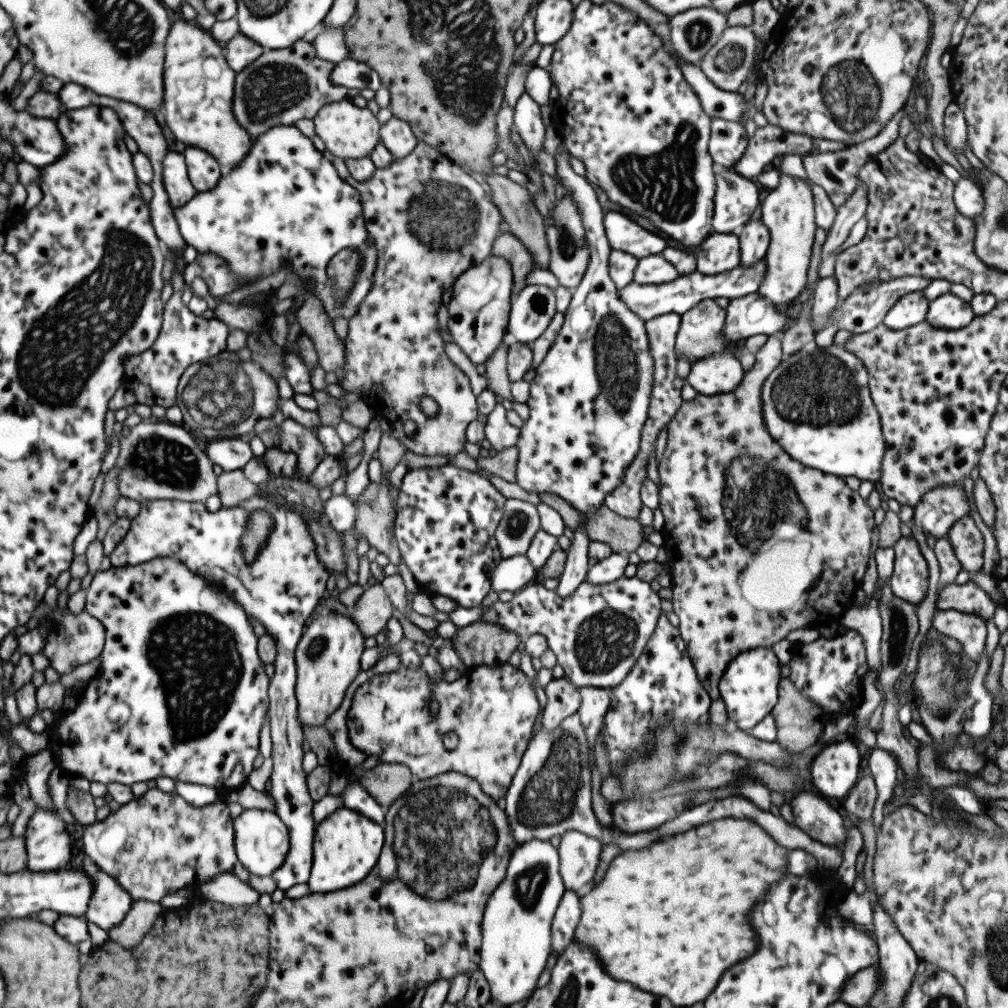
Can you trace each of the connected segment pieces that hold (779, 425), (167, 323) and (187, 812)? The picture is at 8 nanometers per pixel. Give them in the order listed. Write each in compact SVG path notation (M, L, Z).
M812 341L782 361L761 386L762 414L768 434L790 458L807 467L846 478L856 476L873 483L882 474L882 457L886 440L882 436L881 420L868 386L868 373L855 354L840 345L820 347Z
M174 268L171 284L174 292L163 309L163 323L154 344L142 354L129 356L125 362L125 378L123 385L130 390L136 403L146 406L162 406L170 408L177 404L178 383L182 373L194 363L202 363L204 359L216 356L227 350L228 327L218 319L206 321L193 314L182 302L185 290L182 272Z
M151 788L140 797L110 813L104 820L84 825L79 831L79 840L85 854L89 856L106 874L113 876L117 883L133 900L160 902L171 892L183 886L194 886L214 878L215 874L231 872L238 880L248 884L252 874L238 860L235 851L235 832L233 818L230 816L227 801L219 800L206 806L195 807L188 804L182 796L173 792L162 792Z

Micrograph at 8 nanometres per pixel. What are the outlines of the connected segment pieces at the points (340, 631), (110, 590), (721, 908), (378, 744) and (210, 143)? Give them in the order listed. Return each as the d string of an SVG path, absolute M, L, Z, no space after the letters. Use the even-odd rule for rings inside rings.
M346 609L335 615L319 616L306 626L295 651L295 696L300 728L324 726L326 718L336 712L344 700L348 686L360 674L364 644L365 634L362 634L357 622L348 615Z
M158 557L149 560L148 562L142 563L136 566L112 566L106 571L99 570L93 575L93 580L90 587L86 591L85 609L92 615L95 616L105 626L105 646L101 652L100 670L98 676L87 682L84 690L82 691L81 697L78 698L76 708L74 711L62 713L60 719L48 729L48 738L51 740L50 747L52 750L57 752L58 766L64 768L68 775L76 774L86 778L90 783L98 782L105 785L111 783L118 783L122 785L132 786L136 782L147 782L148 780L156 780L158 776L168 776L175 782L186 782L188 784L200 784L202 786L210 786L211 788L217 789L220 787L236 789L248 781L250 773L254 768L254 759L259 751L259 738L262 725L264 724L264 716L268 713L269 709L269 683L271 679L268 678L265 672L265 664L260 660L257 652L258 637L253 633L252 621L250 621L247 612L241 604L238 604L224 589L218 585L213 585L208 579L202 578L197 575L193 570L190 570L186 565L183 565L177 558L174 557Z
M735 816L699 824L693 829L671 835L669 841L658 841L640 850L622 851L612 860L604 879L599 884L589 884L586 889L579 892L582 920L576 928L573 940L590 946L590 948L596 946L595 953L599 961L603 962L603 967L610 978L630 982L644 992L665 996L675 1007L690 1007L692 1004L708 998L708 995L714 990L714 986L718 984L718 978L722 978L722 974L730 966L734 966L734 962L740 962L750 954L754 954L757 949L758 937L748 926L748 912L752 910L752 906L762 898L762 894L770 886L774 886L784 875L789 873L786 868L787 852L790 852L789 848L780 846L757 822Z
M509 663L504 666L480 666L468 671L455 682L446 682L444 678L430 683L422 666L408 669L399 665L398 671L390 673L373 672L370 680L364 682L354 692L347 727L351 743L362 752L378 756L379 763L402 763L419 780L426 780L453 770L474 778L482 791L494 801L501 801L512 784L521 758L533 737L534 724L542 707L532 686L532 681L520 668ZM430 697L439 702L438 716L430 716L428 707ZM454 732L458 736L458 745L454 749L444 746L444 736Z
M186 19L176 20L171 24L165 40L165 61L163 66L164 83L164 118L174 136L187 146L206 149L220 163L222 174L234 170L248 154L254 138L247 134L235 119L233 96L235 70L227 63L222 46L202 29Z

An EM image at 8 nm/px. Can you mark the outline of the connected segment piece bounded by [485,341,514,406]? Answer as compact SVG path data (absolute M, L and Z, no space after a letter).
M502 341L495 353L490 355L485 362L485 377L487 378L487 390L502 396L508 406L514 402L511 393L511 380L507 371L507 354L509 345Z

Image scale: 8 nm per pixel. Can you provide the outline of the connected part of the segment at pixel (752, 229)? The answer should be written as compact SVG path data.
M757 214L748 221L738 234L741 249L741 264L743 267L752 266L765 256L770 245L770 232Z

